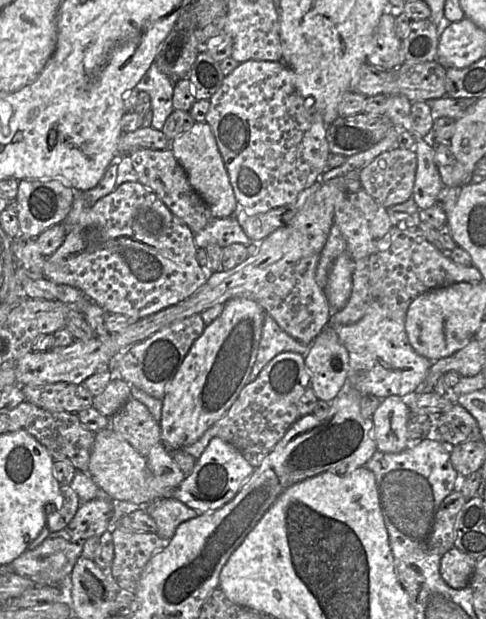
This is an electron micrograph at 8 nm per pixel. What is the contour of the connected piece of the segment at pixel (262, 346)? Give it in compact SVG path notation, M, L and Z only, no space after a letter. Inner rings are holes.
M265 314L256 361L247 384L254 381L260 371L278 354L295 352L305 355L308 347L283 331L270 315Z

